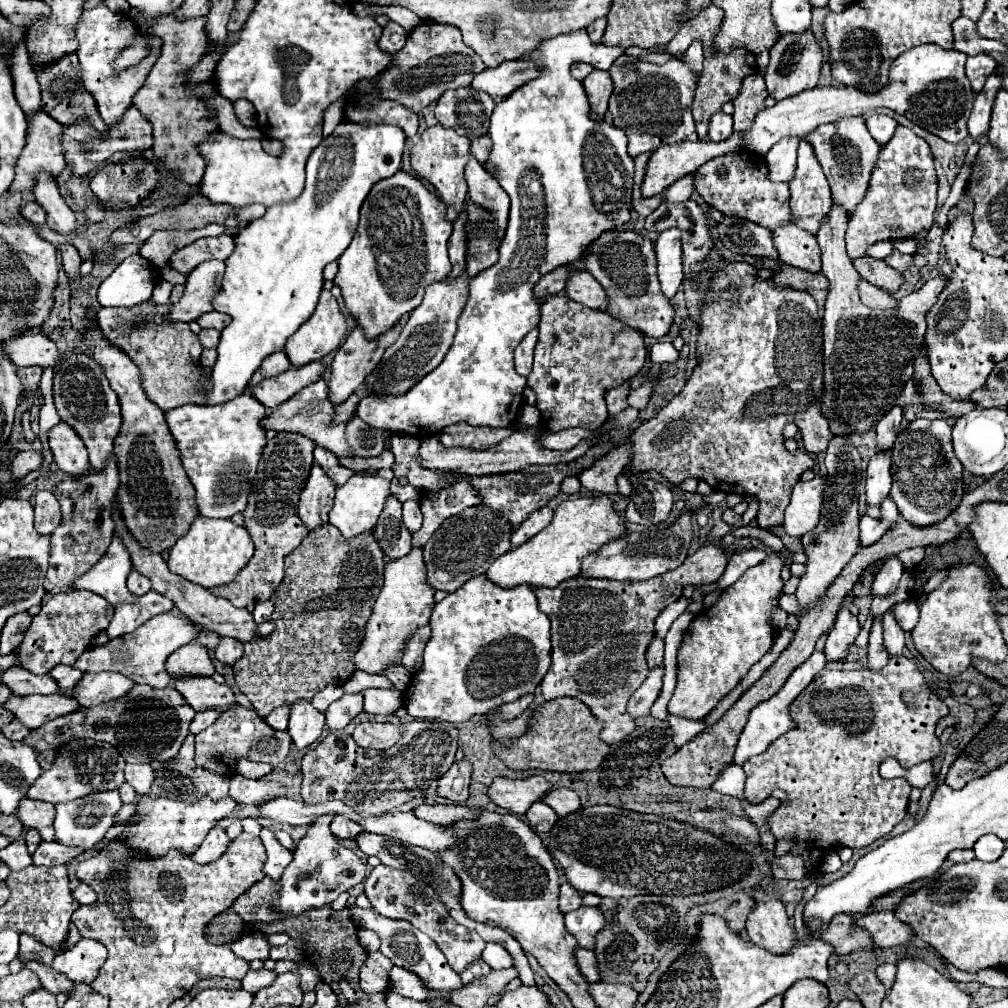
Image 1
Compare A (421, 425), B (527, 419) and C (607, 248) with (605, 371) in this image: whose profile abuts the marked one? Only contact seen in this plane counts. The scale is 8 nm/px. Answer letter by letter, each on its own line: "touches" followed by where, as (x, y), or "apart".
A: touches (540, 313)
B: touches (540, 415)
C: touches (625, 323)

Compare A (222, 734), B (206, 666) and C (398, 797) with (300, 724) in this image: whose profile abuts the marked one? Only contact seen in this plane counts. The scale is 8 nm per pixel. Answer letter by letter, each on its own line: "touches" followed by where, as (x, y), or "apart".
A: touches (290, 736)
B: apart
C: touches (319, 738)

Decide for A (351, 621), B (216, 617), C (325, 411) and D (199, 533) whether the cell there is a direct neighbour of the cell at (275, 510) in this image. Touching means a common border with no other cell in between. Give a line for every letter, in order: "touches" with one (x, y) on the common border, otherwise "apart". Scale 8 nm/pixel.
A: touches (284, 564)
B: touches (226, 599)
C: touches (300, 433)
D: touches (247, 562)

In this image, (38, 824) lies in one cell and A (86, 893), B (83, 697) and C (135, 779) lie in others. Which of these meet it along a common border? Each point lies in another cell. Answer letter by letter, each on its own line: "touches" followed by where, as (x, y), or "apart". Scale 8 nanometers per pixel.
A: apart
B: apart
C: apart

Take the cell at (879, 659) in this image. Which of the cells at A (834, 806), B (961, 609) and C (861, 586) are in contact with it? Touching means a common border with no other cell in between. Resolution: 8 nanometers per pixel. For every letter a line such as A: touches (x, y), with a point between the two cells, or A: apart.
A: touches (881, 668)
B: apart
C: apart

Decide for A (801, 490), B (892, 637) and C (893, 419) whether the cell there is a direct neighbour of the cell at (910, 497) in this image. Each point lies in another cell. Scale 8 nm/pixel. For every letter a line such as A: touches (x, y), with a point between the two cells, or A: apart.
A: apart
B: apart
C: touches (896, 437)

